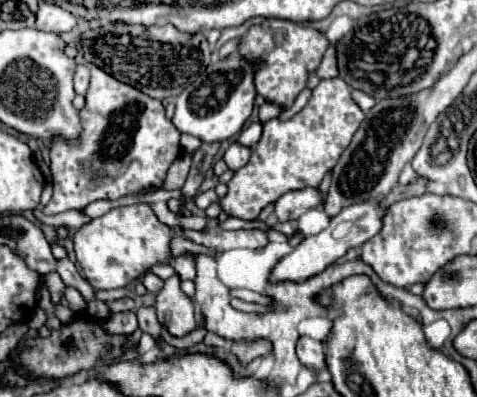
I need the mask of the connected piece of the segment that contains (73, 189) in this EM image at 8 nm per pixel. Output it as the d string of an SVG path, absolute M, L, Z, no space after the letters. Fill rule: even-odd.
M92 65L86 105L78 113L82 127L78 143L68 143L62 137L52 139L50 171L54 195L44 207L46 215L84 209L98 199L120 199L144 189L158 189L166 179L168 167L182 155L180 131L166 117L164 105L116 81L96 65Z

